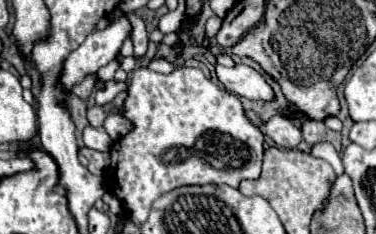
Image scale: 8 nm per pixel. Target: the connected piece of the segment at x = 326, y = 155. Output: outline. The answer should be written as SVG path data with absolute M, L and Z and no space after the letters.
M319 142L319 144L311 146L311 152L309 152L309 154L313 154L315 158L323 158L323 160L327 160L327 162L333 166L333 170L335 170L337 174L343 174L341 156L339 156L339 152L333 148L331 142Z

